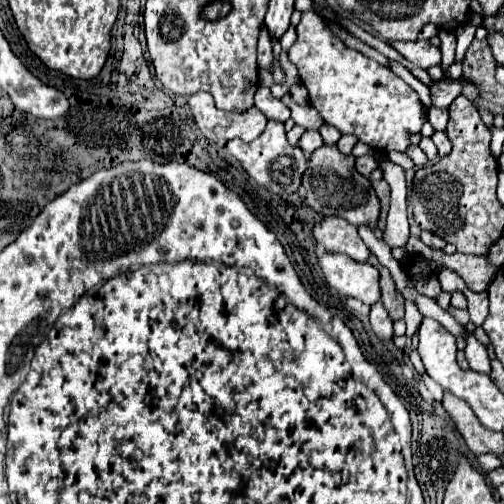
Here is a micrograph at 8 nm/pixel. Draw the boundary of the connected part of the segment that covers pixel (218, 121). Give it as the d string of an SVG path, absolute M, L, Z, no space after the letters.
M209 93L191 95L189 107L197 127L213 143L223 143L235 137L249 143L263 133L263 127L267 127L267 117L257 107L251 107L241 113L221 111L215 107Z

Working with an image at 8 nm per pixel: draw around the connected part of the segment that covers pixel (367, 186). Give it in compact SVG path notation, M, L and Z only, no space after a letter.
M323 145L311 153L309 167L303 175L303 187L307 189L307 205L317 213L323 213L325 217L341 217L355 227L377 227L381 205L379 197L375 195L375 189L371 187L371 181L355 171L355 157L339 153L335 145Z

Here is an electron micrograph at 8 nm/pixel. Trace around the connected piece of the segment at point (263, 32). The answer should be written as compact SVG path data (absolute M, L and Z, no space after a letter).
M263 23L260 28L257 44L257 62L259 68L271 69L273 63L272 42L268 29Z

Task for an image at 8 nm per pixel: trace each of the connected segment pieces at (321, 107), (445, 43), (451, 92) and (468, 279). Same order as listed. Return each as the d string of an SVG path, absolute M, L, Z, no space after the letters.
M305 11L301 17L301 23L297 25L297 41L287 51L289 61L297 67L301 83L309 89L309 101L311 105L321 113L325 123L339 129L343 135L357 135L363 143L367 143L371 149L377 151L405 151L409 147L409 133L419 133L423 125L421 117L421 103L417 93L399 79L389 67L361 55L355 49L345 47L331 31L325 27L325 21L313 13Z
M441 29L439 31L438 37L440 38L441 45L440 50L442 53L442 61L440 67L443 70L444 77L449 79L447 75L447 68L450 64L454 62L455 50L456 50L456 37L453 31L446 31Z
M437 81L431 85L431 101L433 101L433 107L441 107L441 109L447 109L451 105L451 101L461 93L461 83L457 81Z
M411 237L409 243L403 248L394 248L393 257L399 261L407 253L413 255L423 255L425 259L435 259L437 263L453 269L455 273L459 273L463 277L463 281L467 283L467 287L475 293L479 291L487 291L493 275L495 275L495 267L487 263L485 255L477 257L477 255L463 255L463 253L455 253L455 255L447 255L445 251L437 251L437 249L429 249L427 245L423 245L419 239Z

